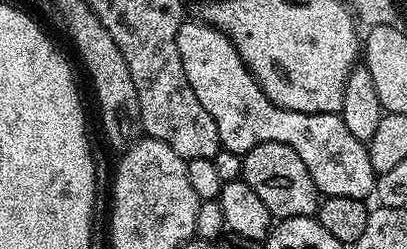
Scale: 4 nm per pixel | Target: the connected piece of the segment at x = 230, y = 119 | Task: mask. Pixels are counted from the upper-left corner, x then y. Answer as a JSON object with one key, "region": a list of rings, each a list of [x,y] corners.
{"region":[[[185,20],[178,28],[176,43],[178,44],[178,56],[182,56],[182,68],[186,72],[186,80],[190,80],[190,88],[194,88],[194,96],[198,96],[202,108],[206,108],[206,112],[210,112],[210,117],[214,119],[214,124],[218,124],[218,136],[223,149],[242,156],[247,150],[258,144],[267,142],[286,144],[294,148],[294,152],[298,152],[302,164],[306,164],[310,176],[314,176],[314,184],[320,190],[321,195],[330,198],[350,196],[351,198],[367,199],[375,191],[378,176],[370,164],[367,145],[360,142],[358,136],[350,133],[350,128],[346,128],[339,114],[294,112],[274,104],[256,83],[252,71],[236,51],[236,45],[221,30],[214,29],[206,22]]]}

